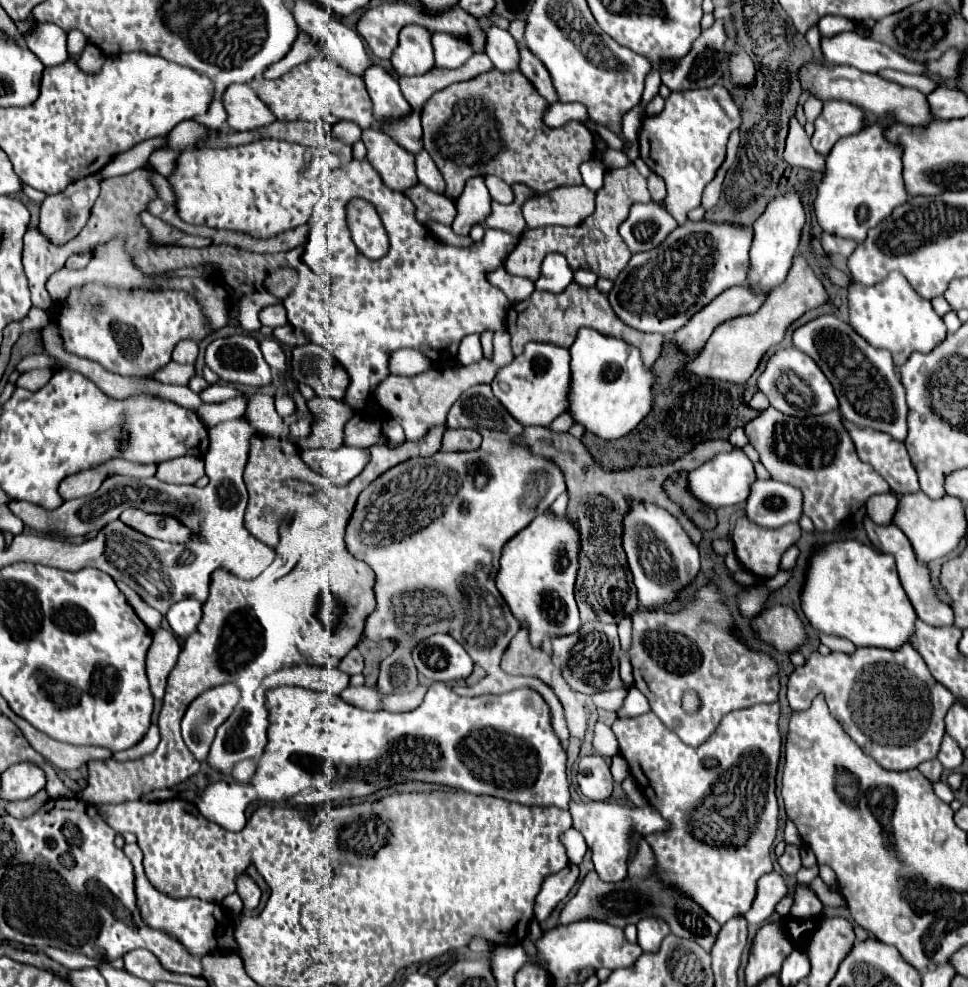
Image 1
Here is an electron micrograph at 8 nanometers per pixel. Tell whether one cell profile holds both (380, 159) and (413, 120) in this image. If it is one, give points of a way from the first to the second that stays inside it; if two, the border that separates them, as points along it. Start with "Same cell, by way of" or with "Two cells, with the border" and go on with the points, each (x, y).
Two cells, with the border (377, 125), (385, 134), (388, 134), (405, 148), (408, 153), (414, 155)

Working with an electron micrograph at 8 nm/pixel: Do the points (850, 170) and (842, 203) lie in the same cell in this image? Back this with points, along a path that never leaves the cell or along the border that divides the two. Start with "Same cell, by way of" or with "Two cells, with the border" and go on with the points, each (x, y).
Same cell, by way of (848, 187)

